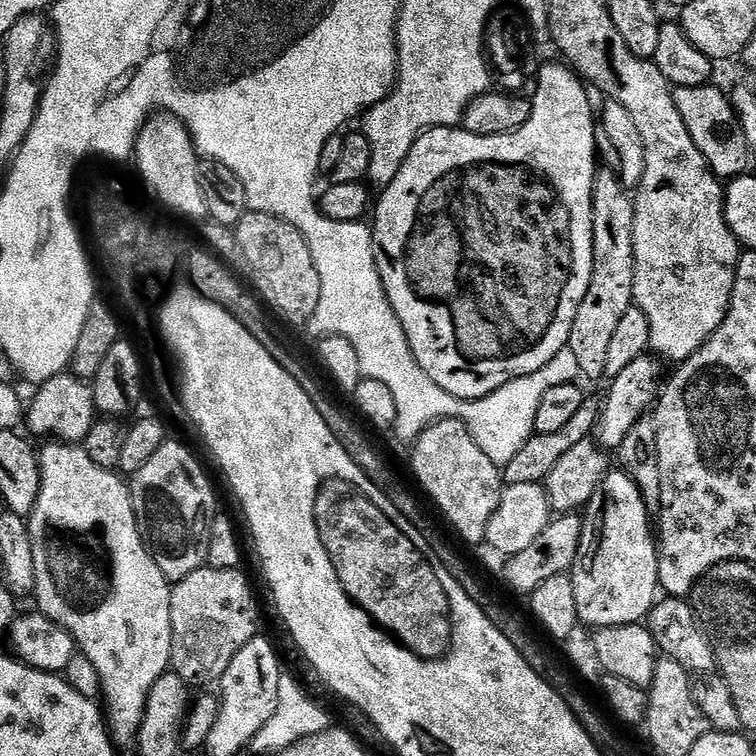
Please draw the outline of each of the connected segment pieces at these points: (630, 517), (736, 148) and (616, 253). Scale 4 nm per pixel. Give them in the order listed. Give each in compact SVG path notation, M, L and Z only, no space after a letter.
M609 471L582 519L582 538L570 569L581 625L595 630L641 623L658 599L660 558L654 520L638 486L624 471Z
M707 83L675 89L674 102L678 106L678 112L682 114L682 120L686 122L686 128L690 130L690 136L694 138L694 144L698 146L698 150L702 150L712 172L720 177L721 181L727 182L749 171L750 149L740 115L736 113L736 106L732 103L729 93L712 87L711 83Z
M601 167L596 174L592 195L592 237L594 238L594 270L590 278L590 290L574 314L574 326L570 330L568 348L574 350L581 377L592 380L605 379L606 357L614 330L622 314L633 307L634 290L634 207L629 189L620 182L619 175Z

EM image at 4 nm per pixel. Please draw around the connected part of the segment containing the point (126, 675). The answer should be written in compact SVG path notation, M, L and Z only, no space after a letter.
M48 442L45 444L48 445L44 449L41 447L38 452L40 457L40 489L38 490L38 498L34 502L34 510L26 517L28 529L30 530L30 542L34 546L34 582L36 583L34 599L36 599L37 606L40 607L37 609L43 615L48 616L71 634L72 639L76 641L79 655L90 658L90 662L94 662L94 670L98 670L102 704L104 700L105 705L103 704L103 707L106 709L106 723L113 744L121 749L135 749L140 738L139 728L142 726L142 718L146 714L146 702L148 701L150 690L154 690L154 682L158 682L158 678L162 678L164 673L169 671L172 663L172 627L170 626L170 598L172 597L172 590L170 582L164 577L162 570L158 570L152 553L149 552L148 545L144 543L144 537L140 534L129 485L125 481L123 484L119 480L121 477L113 469L103 468L98 466L98 462L93 462L90 454L86 454L83 446L61 444L59 442Z

